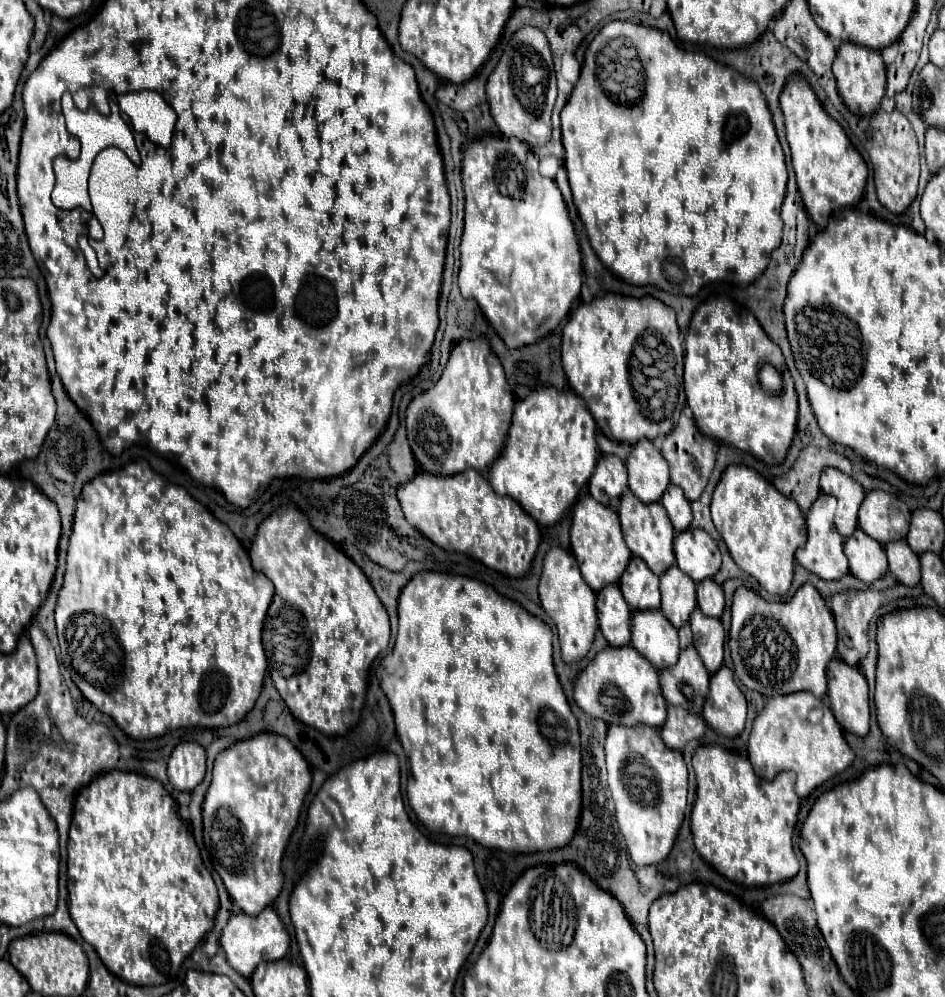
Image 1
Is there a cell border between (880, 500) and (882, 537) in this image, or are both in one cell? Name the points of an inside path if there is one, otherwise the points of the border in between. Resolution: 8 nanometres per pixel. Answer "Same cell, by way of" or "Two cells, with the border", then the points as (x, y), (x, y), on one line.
Same cell, by way of (876, 521)

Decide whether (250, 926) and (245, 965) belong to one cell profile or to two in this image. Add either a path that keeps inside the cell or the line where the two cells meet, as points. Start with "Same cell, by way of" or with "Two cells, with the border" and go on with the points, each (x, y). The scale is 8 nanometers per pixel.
Same cell, by way of (246, 946)

